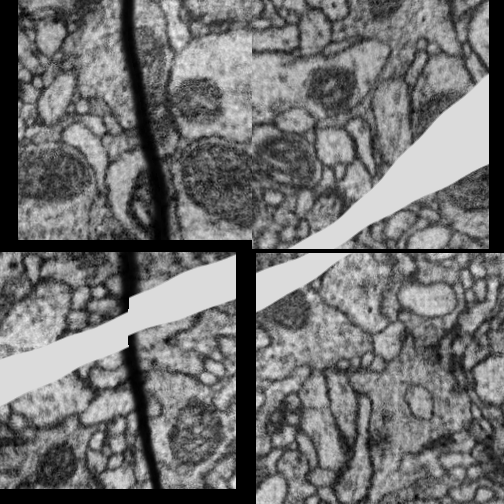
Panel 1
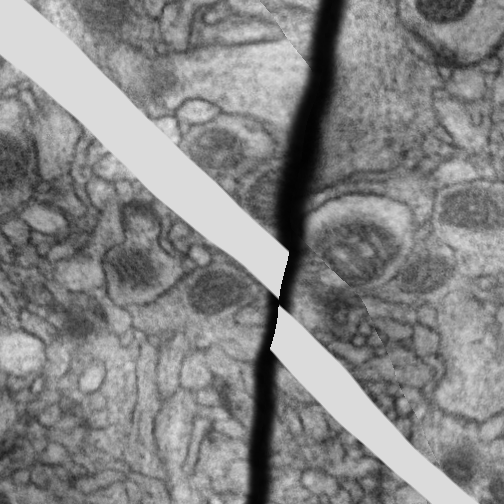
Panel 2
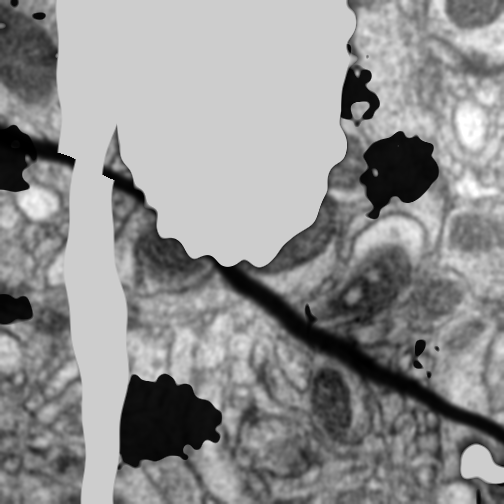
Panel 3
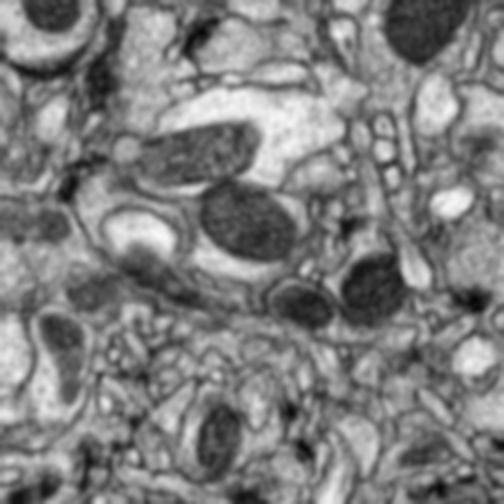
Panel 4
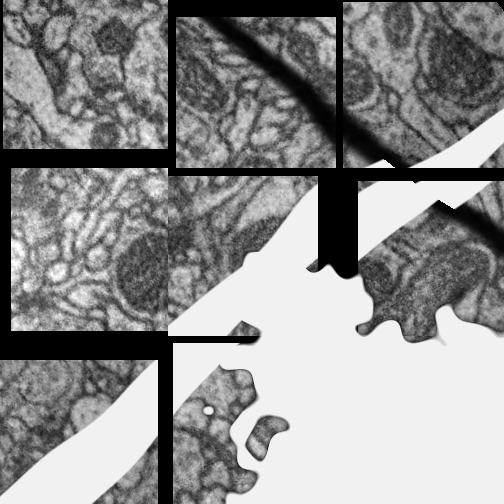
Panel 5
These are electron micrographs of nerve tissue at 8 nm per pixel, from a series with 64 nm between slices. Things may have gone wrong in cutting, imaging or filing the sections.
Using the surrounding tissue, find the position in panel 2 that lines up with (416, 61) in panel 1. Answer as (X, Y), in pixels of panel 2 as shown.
(29, 101)

